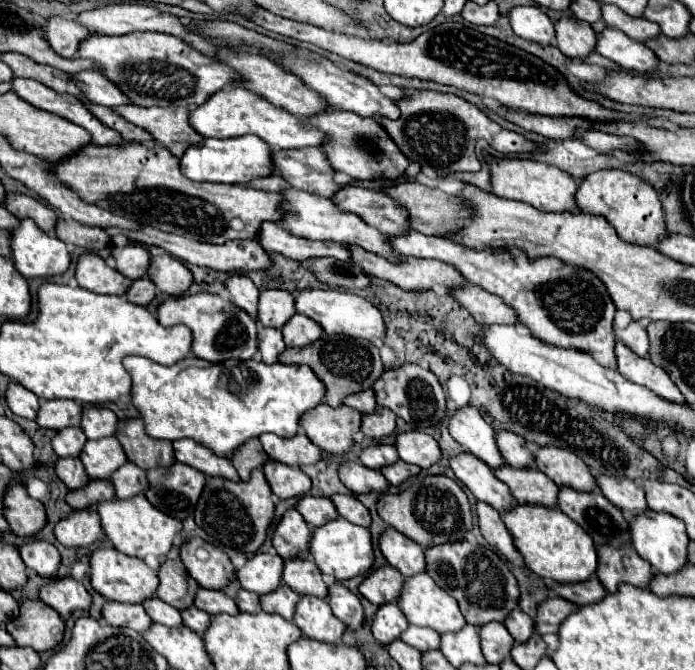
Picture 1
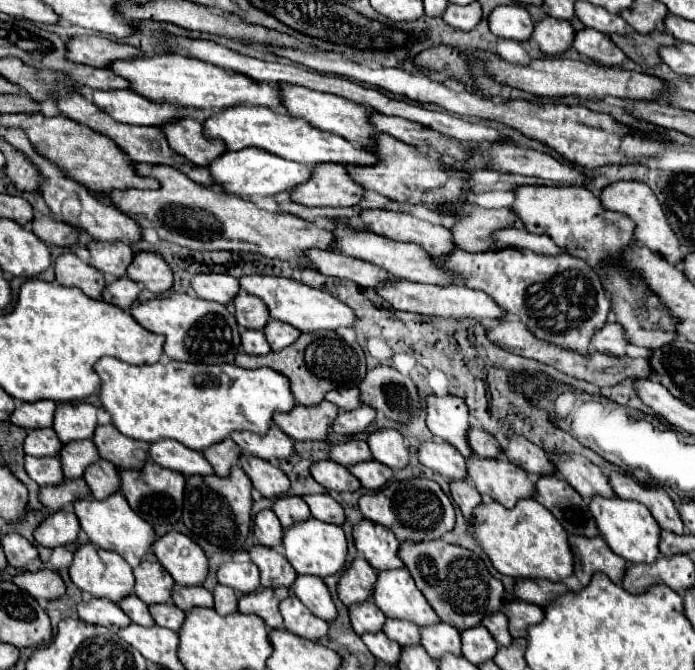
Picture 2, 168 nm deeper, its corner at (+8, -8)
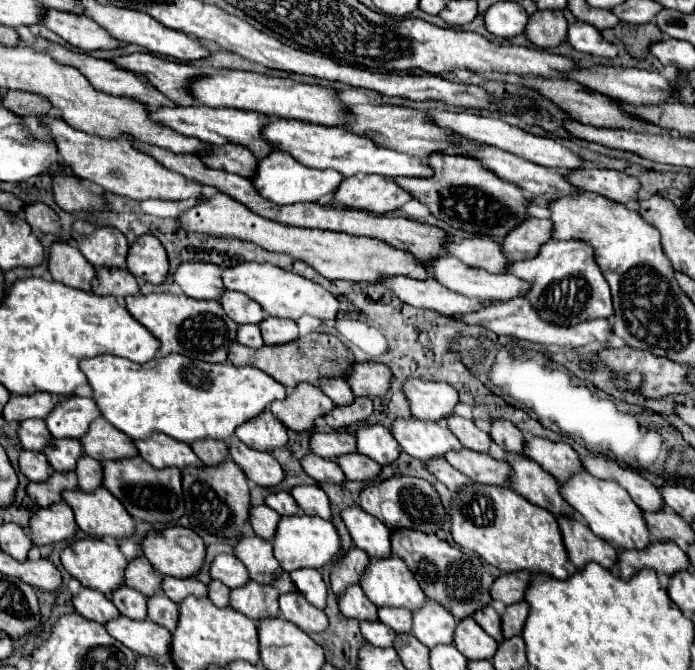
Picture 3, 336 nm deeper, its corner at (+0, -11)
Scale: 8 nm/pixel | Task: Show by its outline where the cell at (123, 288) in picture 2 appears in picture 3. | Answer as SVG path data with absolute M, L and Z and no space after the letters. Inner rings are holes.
M96 268L96 278L92 282L92 292L98 296L132 296L138 294L140 288L136 278L128 270L118 268Z

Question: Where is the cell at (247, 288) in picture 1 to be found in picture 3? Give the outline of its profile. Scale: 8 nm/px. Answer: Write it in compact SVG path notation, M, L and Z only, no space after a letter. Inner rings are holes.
M188 262L180 264L172 274L180 290L198 300L216 300L224 292L222 270L216 264L208 262Z

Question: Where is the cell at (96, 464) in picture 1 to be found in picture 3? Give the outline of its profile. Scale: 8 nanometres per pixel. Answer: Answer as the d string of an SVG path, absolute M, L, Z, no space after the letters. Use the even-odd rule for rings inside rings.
M52 438L48 442L48 448L44 448L46 460L48 464L56 470L56 472L68 472L76 468L76 460L84 454L80 440L76 438L68 438L68 440L56 440Z

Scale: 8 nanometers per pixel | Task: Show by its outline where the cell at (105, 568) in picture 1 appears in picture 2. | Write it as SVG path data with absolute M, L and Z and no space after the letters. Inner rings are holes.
M86 543L76 549L74 561L70 565L70 579L80 589L98 599L108 599L112 603L122 601L134 593L134 573L132 567L114 551L102 551L92 543Z

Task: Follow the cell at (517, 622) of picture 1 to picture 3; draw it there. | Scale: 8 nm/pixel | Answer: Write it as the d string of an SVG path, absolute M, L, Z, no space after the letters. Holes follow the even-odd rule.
M484 606L480 610L476 610L474 614L474 620L480 624L480 628L490 634L496 642L502 642L504 636L502 636L502 626L500 626L500 616L498 612L492 608L492 606Z

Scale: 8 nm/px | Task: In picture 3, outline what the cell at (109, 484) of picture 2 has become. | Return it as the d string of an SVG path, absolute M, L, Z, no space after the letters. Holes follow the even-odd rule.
M82 456L76 462L76 476L78 476L78 488L84 492L92 492L96 488L100 488L102 484L102 466L98 460L92 460L90 456Z

